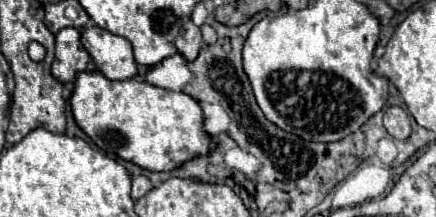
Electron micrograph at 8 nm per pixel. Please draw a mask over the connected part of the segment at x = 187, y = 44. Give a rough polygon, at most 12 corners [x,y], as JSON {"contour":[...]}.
{"contour":[[191,20],[183,24],[177,50],[191,62],[197,58],[203,36]]}

